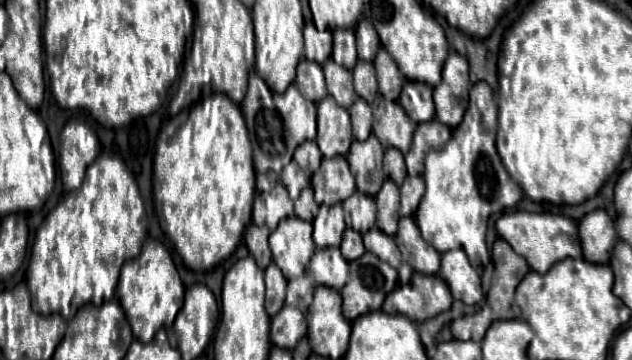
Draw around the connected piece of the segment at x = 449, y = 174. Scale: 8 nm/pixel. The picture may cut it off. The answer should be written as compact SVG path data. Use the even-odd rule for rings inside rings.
M480 81L472 85L470 105L450 141L442 149L428 153L424 161L426 193L416 211L416 223L424 241L440 253L464 249L472 261L472 267L478 271L490 263L490 253L486 247L486 223L490 213L516 207L522 199L520 185L510 179L496 151L496 125L498 105L494 101L494 93L486 81Z

